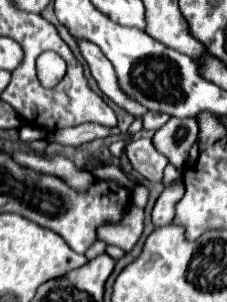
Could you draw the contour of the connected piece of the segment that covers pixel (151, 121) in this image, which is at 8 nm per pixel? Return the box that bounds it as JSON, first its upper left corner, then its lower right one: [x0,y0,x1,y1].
[143,112,171,130]

